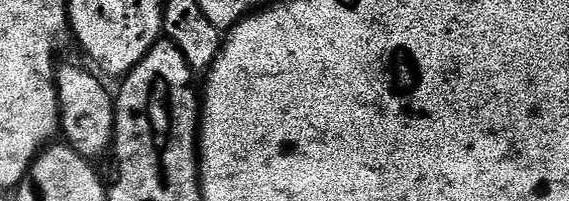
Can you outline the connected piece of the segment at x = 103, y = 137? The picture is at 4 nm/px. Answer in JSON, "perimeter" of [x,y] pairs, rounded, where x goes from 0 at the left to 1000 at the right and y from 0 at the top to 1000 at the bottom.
{"perimeter":[[[114,323],[98,358],[107,642],[141,756],[165,771],[197,736],[204,697],[206,547],[200,468],[153,348]]]}

